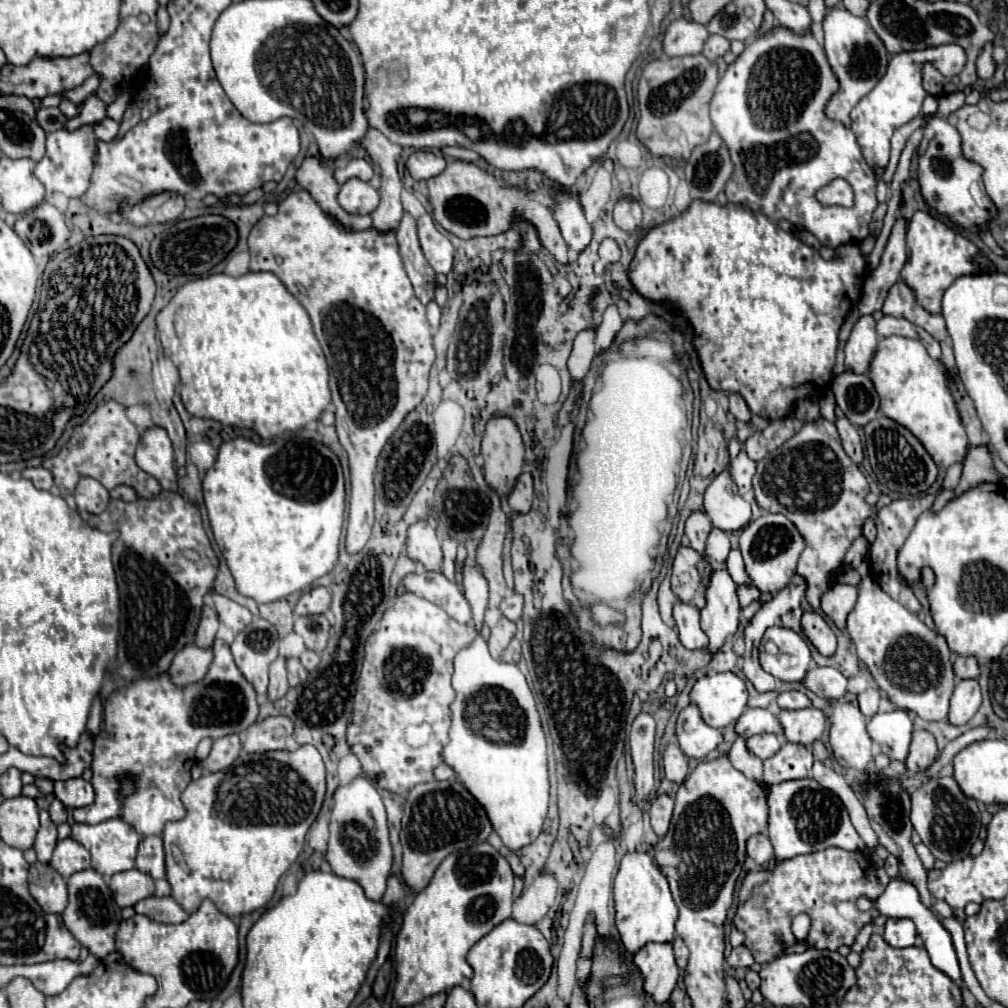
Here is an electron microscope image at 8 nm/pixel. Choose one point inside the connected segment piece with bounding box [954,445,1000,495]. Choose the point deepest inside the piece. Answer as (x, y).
(979, 468)

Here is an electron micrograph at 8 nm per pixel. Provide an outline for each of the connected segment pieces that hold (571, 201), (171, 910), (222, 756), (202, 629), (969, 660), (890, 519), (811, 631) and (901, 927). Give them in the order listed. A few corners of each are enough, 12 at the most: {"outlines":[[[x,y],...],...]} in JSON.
{"outlines":[[[558,191],[554,219],[572,251],[592,239],[580,203]],[[172,897],[134,905],[158,923],[182,923],[188,913]],[[238,735],[216,739],[204,769],[228,769],[238,759]],[[202,607],[196,645],[212,645],[220,623],[212,607]],[[956,657],[956,677],[980,675],[976,657]],[[896,499],[876,519],[870,569],[878,585],[912,613],[914,591],[896,573],[896,553],[934,503]],[[814,611],[804,613],[802,631],[822,655],[834,655],[836,637]],[[888,919],[884,939],[892,947],[912,947],[910,919]]]}

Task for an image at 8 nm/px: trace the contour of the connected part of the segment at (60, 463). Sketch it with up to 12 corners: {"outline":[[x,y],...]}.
{"outline":[[116,401],[98,405],[60,453],[44,459],[62,497],[80,477],[162,487],[136,465],[140,433]]}

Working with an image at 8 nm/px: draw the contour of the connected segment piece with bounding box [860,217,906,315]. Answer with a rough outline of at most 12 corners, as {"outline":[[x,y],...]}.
{"outline":[[898,217],[878,269],[864,281],[860,315],[882,309],[906,263],[906,221]]}

